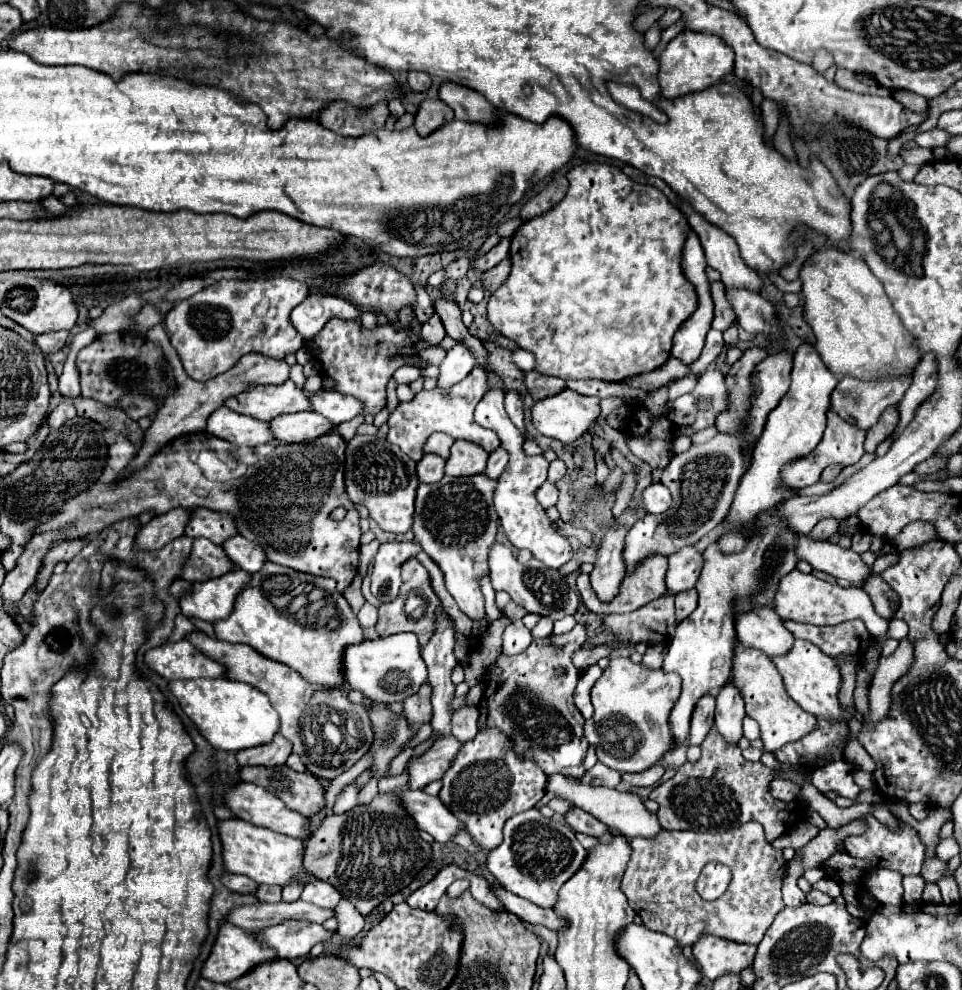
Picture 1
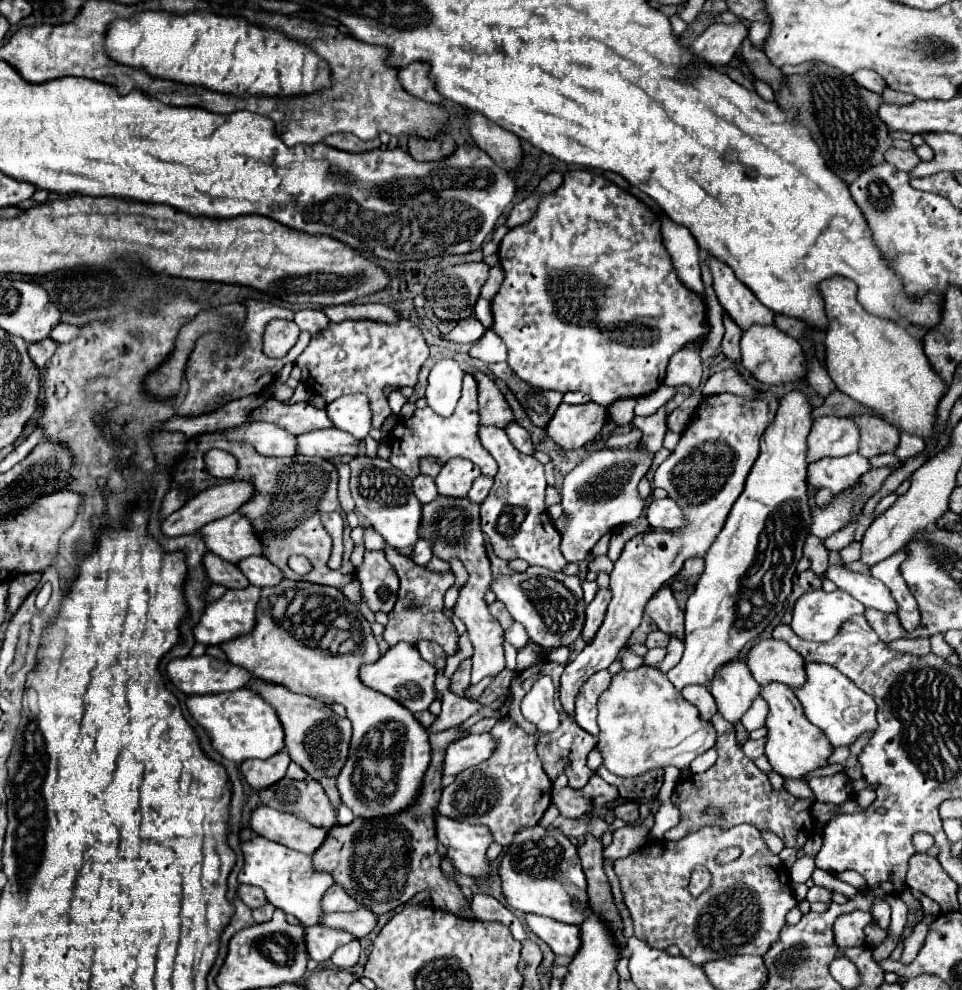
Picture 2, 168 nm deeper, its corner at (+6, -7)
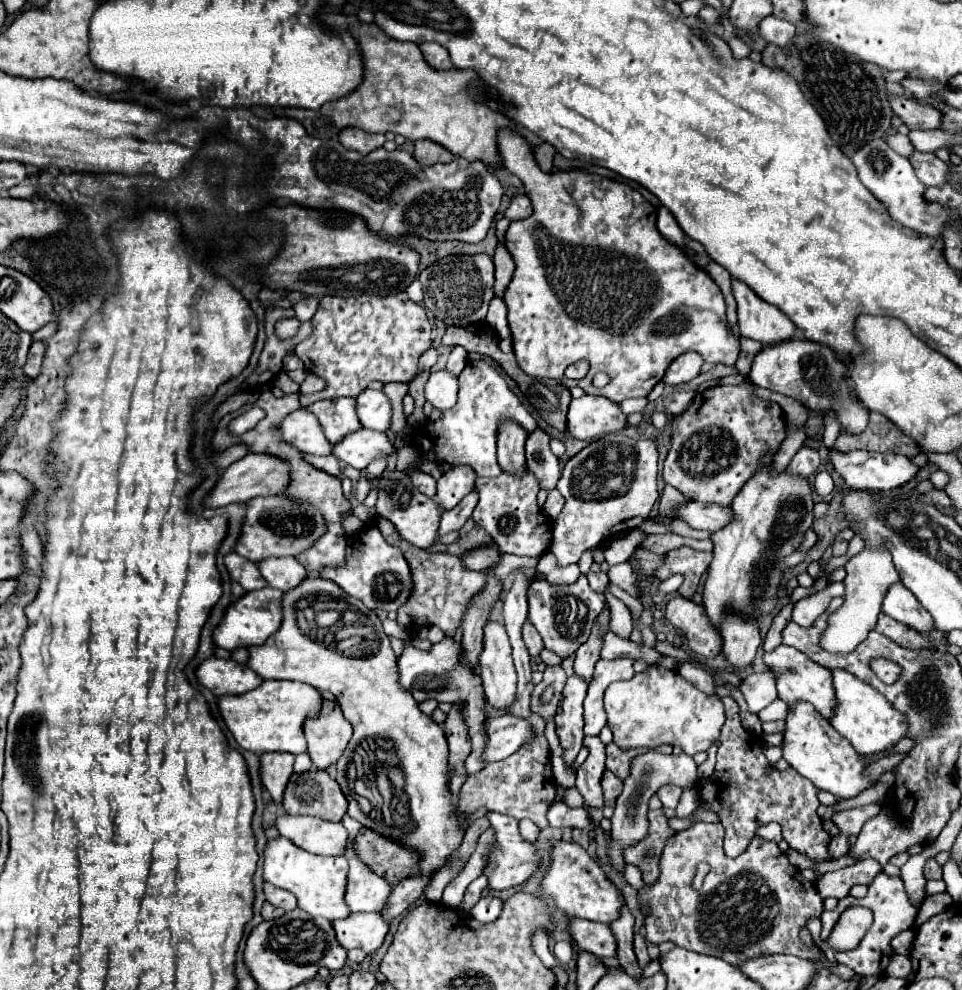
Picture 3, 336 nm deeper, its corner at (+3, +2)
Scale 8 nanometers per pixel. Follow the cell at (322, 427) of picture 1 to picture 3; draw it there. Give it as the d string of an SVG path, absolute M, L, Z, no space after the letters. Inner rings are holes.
M366 428L346 436L340 444L334 446L334 456L356 470L366 470L372 460L386 460L392 452L394 446L384 432L374 432Z

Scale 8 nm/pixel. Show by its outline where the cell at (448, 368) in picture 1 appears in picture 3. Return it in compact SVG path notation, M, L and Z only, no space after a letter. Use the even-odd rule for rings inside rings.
M446 370L432 372L426 384L426 402L430 402L436 410L444 412L456 404L458 394L458 378L448 374Z

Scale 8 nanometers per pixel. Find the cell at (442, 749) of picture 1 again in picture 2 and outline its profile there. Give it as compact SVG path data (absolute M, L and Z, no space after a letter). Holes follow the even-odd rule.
M489 733L461 737L447 747L441 773L443 775L457 775L463 769L475 767L481 761L489 759L493 749L495 749L495 741L491 739Z

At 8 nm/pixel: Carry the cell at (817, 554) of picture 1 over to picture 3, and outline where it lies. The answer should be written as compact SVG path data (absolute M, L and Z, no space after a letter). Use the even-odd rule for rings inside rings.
M900 582L890 586L890 590L886 592L882 612L894 618L896 622L902 622L922 634L934 630L934 620L930 620L930 614L926 612L926 608L922 608L922 604L914 600L914 594L908 592Z

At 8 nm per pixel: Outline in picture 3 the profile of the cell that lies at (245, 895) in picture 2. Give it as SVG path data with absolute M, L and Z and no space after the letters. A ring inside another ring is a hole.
M268 882L264 884L264 894L266 894L266 900L268 900L270 904L274 904L274 906L278 906L278 908L286 910L286 912L290 912L290 910L294 910L294 908L298 906L298 902L296 902L296 896L294 896L294 894L290 894L288 890L276 888L276 886L268 884Z

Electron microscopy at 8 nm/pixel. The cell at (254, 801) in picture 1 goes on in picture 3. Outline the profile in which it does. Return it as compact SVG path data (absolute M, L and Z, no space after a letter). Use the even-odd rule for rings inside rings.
M286 814L276 820L276 828L280 830L280 836L312 854L342 856L348 848L348 832L340 822Z

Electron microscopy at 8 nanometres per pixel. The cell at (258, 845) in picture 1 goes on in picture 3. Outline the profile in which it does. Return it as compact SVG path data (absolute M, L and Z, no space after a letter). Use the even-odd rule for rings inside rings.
M280 836L270 840L264 850L264 880L292 892L298 898L298 908L312 916L324 916L328 920L350 916L350 908L344 902L348 880L348 860L344 856L316 856Z

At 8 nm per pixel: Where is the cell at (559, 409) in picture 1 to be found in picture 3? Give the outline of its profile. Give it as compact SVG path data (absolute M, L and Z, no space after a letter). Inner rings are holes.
M582 396L570 402L568 410L568 434L574 438L596 438L610 432L624 430L628 426L626 414L622 414L616 402L600 396Z

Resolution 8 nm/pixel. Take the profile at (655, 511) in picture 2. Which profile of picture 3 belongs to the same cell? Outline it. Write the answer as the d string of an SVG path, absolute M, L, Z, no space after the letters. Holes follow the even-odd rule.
M692 500L676 508L676 518L684 520L688 526L696 530L716 532L718 528L730 524L730 506L722 508L718 504L704 504Z

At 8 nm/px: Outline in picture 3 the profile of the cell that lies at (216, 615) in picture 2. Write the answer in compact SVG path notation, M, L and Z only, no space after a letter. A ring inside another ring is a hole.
M262 588L244 594L234 606L228 608L224 620L214 630L214 642L224 650L236 650L236 648L250 648L264 644L270 634L274 634L282 626L282 596L284 592L278 592L278 588Z

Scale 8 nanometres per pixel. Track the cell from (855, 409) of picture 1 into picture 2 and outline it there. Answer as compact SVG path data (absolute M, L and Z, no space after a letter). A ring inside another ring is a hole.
M817 417L807 437L809 451L807 461L819 461L823 457L841 457L859 449L861 433L851 417Z

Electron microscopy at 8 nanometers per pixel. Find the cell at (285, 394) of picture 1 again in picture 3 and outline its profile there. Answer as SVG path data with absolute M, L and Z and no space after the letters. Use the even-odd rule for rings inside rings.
M354 398L320 400L312 404L308 410L318 416L330 444L338 444L338 440L344 440L350 432L358 432L362 428L356 414Z

